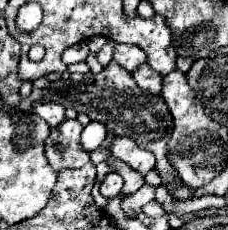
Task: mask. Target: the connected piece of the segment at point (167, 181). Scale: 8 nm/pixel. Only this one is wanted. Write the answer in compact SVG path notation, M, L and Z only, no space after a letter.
M115 60L109 62L95 78L89 78L87 82L69 82L69 80L53 80L49 86L43 88L43 96L39 102L57 102L65 108L75 108L77 112L87 114L91 120L99 120L117 136L133 136L139 148L151 150L157 158L157 174L161 176L163 186L171 192L181 186L181 180L167 158L167 142L171 138L173 130L173 118L169 114L169 108L161 98L155 98L151 94L145 94L137 82L125 74L125 68L119 66Z

